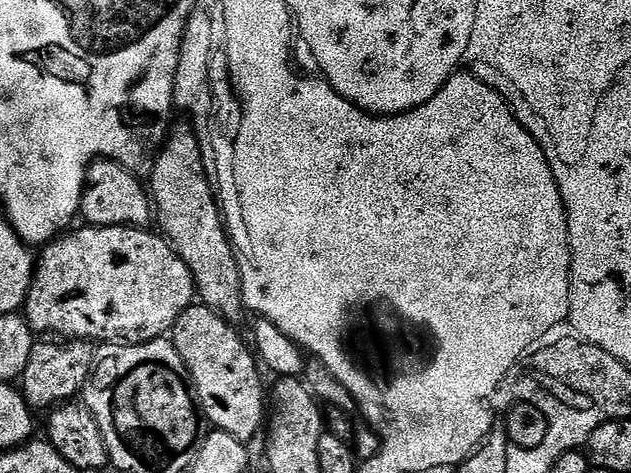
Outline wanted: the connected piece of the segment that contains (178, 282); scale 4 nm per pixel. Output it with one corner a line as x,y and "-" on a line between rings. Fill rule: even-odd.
82,228
42,246
39,266
34,266
25,289
28,323
39,333
56,333
75,341
104,341
107,347
159,341
162,333
180,320
179,312
193,299
193,280
186,263
162,236
154,237
143,229

